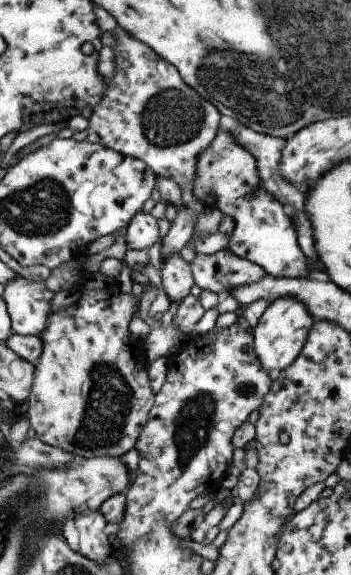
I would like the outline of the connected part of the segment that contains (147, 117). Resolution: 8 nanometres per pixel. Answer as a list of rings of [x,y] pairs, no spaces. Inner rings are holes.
[[[117,27],[113,30],[115,44],[112,47],[116,53],[116,72],[114,79],[106,87],[106,94],[103,96],[102,104],[94,109],[93,115],[89,118],[91,130],[100,137],[100,142],[123,154],[125,157],[132,157],[143,160],[159,177],[173,180],[182,191],[184,204],[201,215],[206,206],[194,196],[194,183],[198,176],[199,160],[208,152],[211,144],[220,132],[219,122],[223,114],[205,97],[200,96],[182,78],[179,70],[158,56],[147,44],[134,38],[127,30]]]

